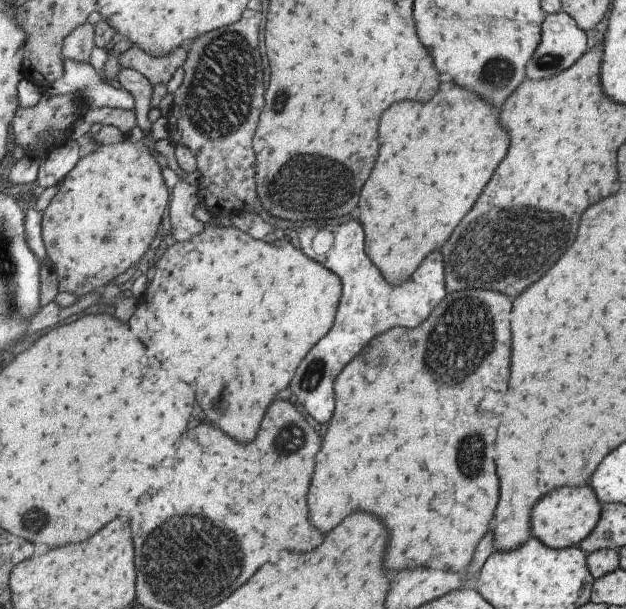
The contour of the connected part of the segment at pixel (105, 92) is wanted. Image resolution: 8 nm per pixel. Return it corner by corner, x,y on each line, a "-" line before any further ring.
64,59
64,67
63,77
51,85
48,95
81,92
88,101
89,110
104,107
135,110
135,97
125,88
115,89
108,82
101,81
90,63

